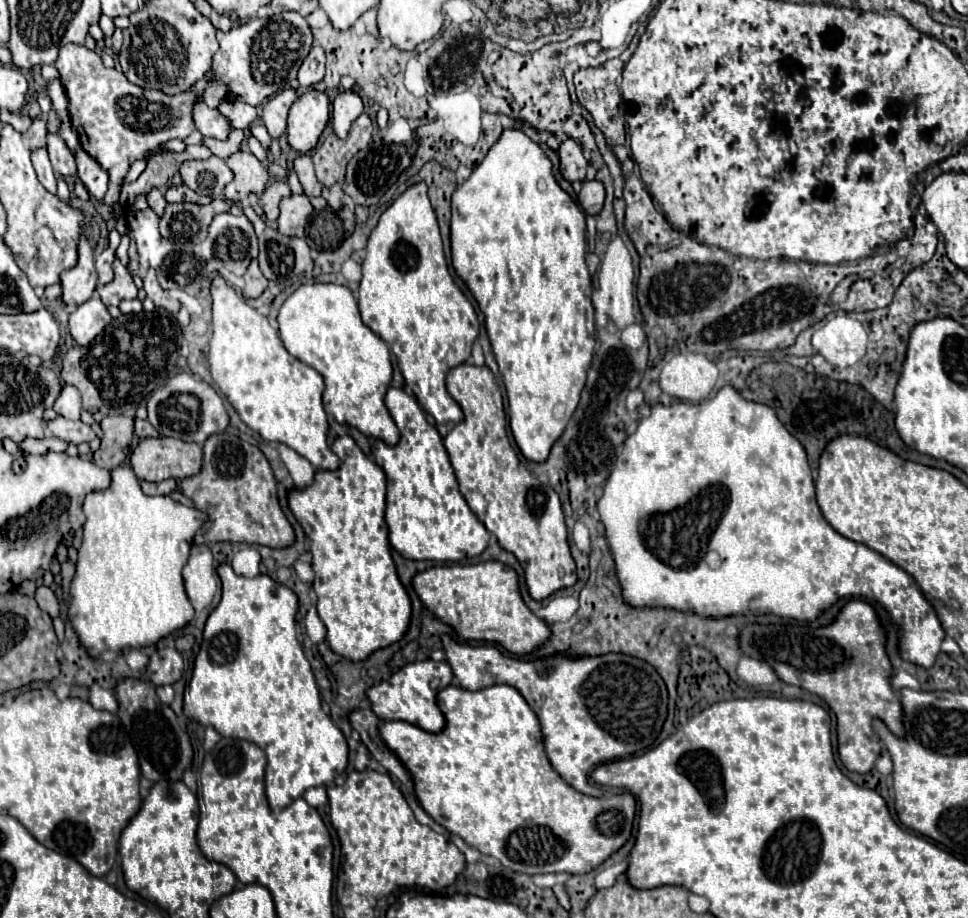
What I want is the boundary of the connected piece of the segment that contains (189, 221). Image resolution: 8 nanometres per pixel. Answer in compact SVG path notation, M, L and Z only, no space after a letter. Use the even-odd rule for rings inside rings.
M212 200L206 206L198 204L166 204L166 212L160 218L160 234L174 242L174 244L186 244L186 242L202 242L208 234L208 226L212 218L220 212L232 212L242 214L242 210L226 200Z

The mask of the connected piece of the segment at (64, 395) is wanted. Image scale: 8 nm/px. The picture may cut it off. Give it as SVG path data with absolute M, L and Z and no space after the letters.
M64 384L62 392L54 404L56 414L68 418L68 420L80 420L80 410L82 410L82 402L80 402L80 392L76 392L76 388Z

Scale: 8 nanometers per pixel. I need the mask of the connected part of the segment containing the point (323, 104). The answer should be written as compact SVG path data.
M310 90L302 94L290 108L288 116L288 144L306 154L310 152L328 124L330 98L324 92Z

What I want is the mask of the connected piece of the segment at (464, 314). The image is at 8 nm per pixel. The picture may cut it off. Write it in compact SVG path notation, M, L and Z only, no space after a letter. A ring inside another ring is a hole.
M424 182L410 186L396 198L372 230L362 264L358 306L362 322L394 352L406 386L418 398L422 410L438 424L460 422L462 408L446 392L444 378L452 366L470 358L480 322L448 270L438 220Z

